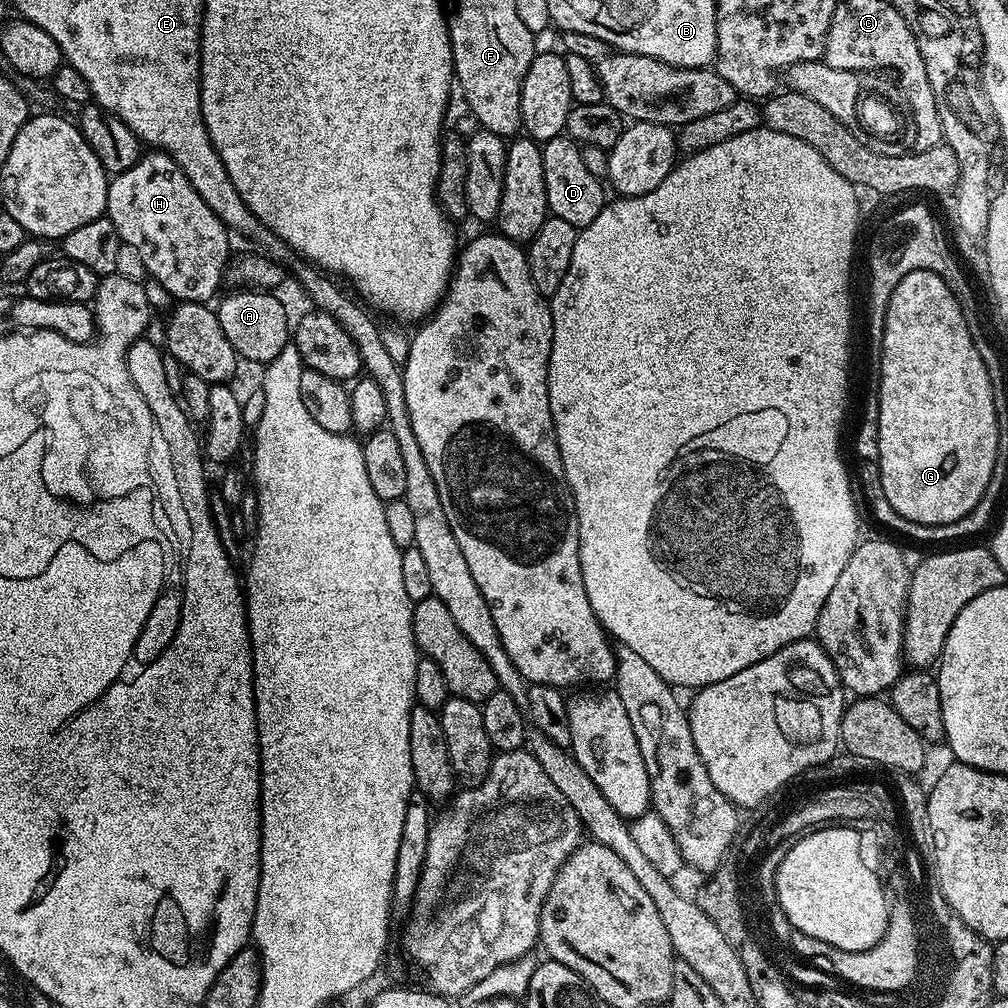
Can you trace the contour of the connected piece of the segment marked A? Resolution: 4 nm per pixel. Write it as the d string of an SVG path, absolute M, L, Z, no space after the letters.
M238 290L234 296L228 296L218 307L220 325L230 338L237 357L241 361L253 360L259 366L266 366L283 348L290 343L290 320L282 301L268 290Z

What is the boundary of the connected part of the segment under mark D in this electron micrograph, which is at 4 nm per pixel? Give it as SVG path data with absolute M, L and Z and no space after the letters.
M561 134L543 141L540 149L542 154L542 170L546 178L546 196L548 211L553 216L570 222L577 230L585 228L604 209L604 184L602 180L590 174L582 162L582 148L571 136Z

